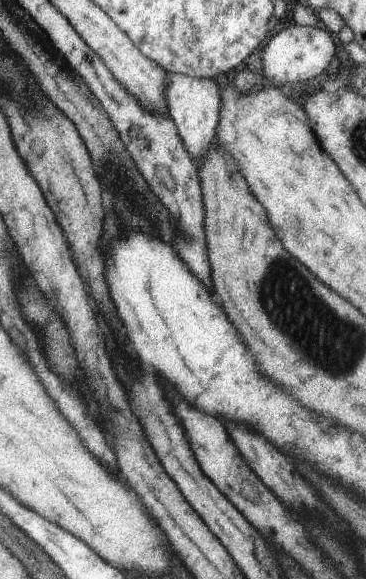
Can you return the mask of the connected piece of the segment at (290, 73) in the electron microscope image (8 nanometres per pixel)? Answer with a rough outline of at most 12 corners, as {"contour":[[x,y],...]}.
{"contour":[[322,25],[273,34],[262,81],[306,84],[335,60]]}

